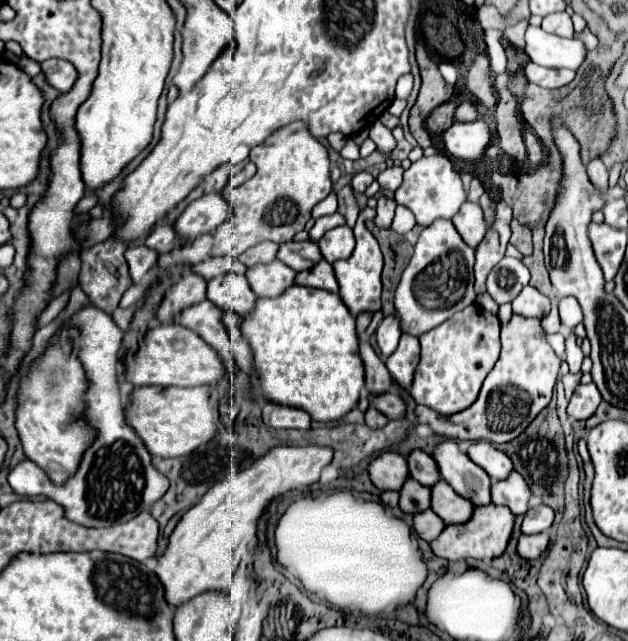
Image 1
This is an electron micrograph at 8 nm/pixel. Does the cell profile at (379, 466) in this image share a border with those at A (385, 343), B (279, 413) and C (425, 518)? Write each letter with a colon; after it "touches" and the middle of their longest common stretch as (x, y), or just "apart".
A: apart
B: apart
C: apart

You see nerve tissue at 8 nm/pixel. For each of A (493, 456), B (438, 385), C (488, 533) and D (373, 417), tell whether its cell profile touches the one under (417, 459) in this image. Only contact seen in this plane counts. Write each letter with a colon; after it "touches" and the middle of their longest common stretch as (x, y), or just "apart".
A: apart
B: apart
C: apart
D: apart

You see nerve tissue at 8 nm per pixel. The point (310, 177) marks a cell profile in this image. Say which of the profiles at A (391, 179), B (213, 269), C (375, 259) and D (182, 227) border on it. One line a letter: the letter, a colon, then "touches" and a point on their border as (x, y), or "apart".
A: apart
B: touches (213, 256)
C: apart
D: touches (219, 224)

